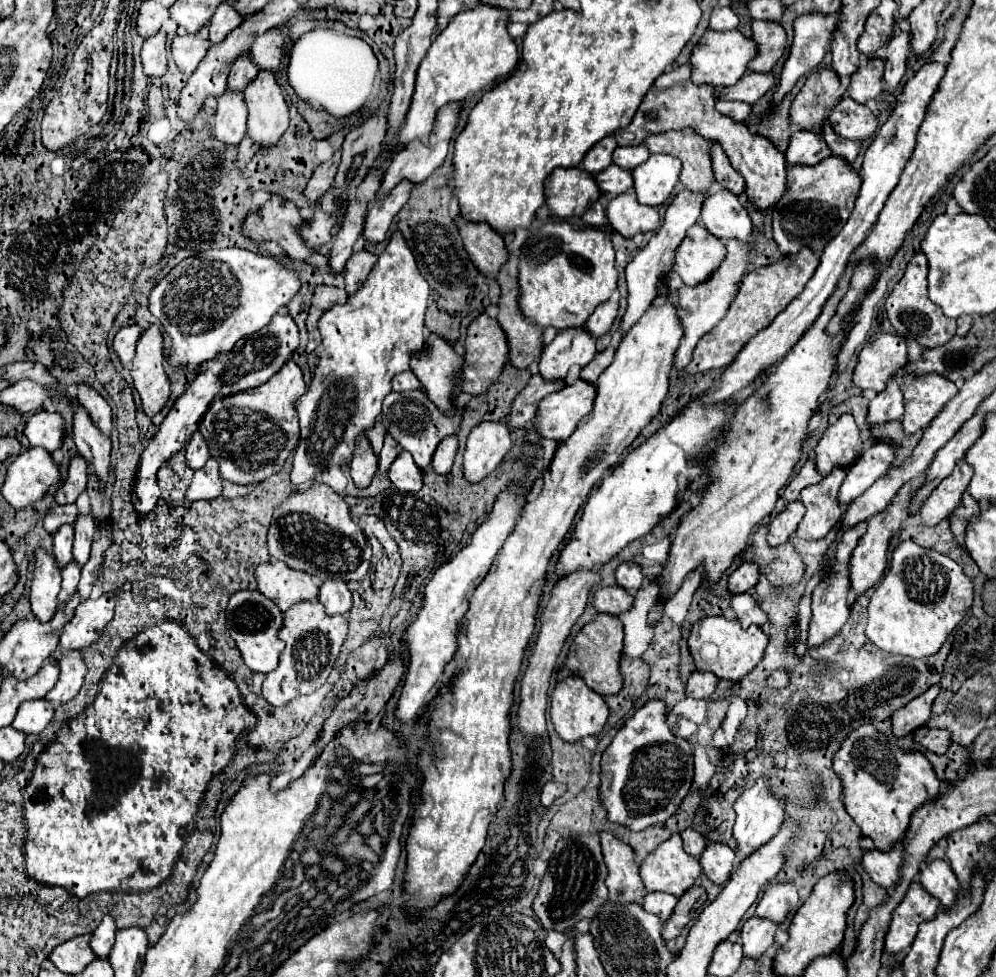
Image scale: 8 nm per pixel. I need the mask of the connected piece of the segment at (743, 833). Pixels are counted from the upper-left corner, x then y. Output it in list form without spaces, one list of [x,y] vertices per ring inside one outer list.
[[[759,778],[759,782],[745,790],[733,804],[733,810],[735,810],[735,824],[733,824],[733,840],[735,840],[735,850],[737,850],[737,856],[739,860],[751,856],[755,850],[759,850],[761,846],[765,846],[765,842],[769,842],[781,828],[783,820],[785,820],[785,814],[783,814],[783,802],[777,800],[769,786],[767,786],[767,780],[765,778]]]

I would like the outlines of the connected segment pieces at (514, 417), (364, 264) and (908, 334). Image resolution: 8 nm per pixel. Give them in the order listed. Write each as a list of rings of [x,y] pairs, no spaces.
[[[539,374],[531,376],[527,386],[517,394],[517,398],[511,404],[511,410],[507,414],[507,426],[509,428],[523,428],[531,424],[535,418],[537,404],[551,392],[561,390],[565,384],[563,382],[545,382]]]
[[[359,250],[347,260],[347,266],[345,266],[347,270],[343,272],[343,276],[345,276],[345,290],[349,296],[359,290],[359,286],[365,282],[367,274],[375,266],[375,262],[377,262],[377,256],[367,250]]]
[[[923,252],[915,254],[911,262],[907,264],[907,270],[899,284],[893,288],[893,292],[885,300],[885,312],[895,328],[895,332],[903,338],[913,338],[917,340],[923,348],[933,348],[949,342],[949,338],[955,336],[957,322],[953,318],[947,318],[941,308],[933,302],[929,302],[927,296],[927,256]]]

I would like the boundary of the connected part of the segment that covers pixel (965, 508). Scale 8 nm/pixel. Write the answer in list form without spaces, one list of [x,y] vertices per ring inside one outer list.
[[[965,492],[963,498],[961,498],[961,504],[959,504],[957,510],[953,510],[953,514],[949,516],[953,538],[955,538],[955,542],[957,542],[961,548],[965,548],[963,540],[965,540],[967,524],[971,522],[973,516],[977,516],[977,512],[979,512],[977,502],[973,502],[973,498],[969,498],[969,492]]]

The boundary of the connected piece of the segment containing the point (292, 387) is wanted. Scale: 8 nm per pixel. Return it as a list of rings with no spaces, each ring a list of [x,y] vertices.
[[[289,360],[263,386],[215,400],[199,422],[199,432],[209,444],[211,458],[203,468],[193,472],[193,480],[187,488],[187,498],[211,500],[221,496],[221,478],[235,484],[253,484],[279,472],[299,440],[295,402],[305,392],[307,386],[303,382],[303,374],[299,366]]]

